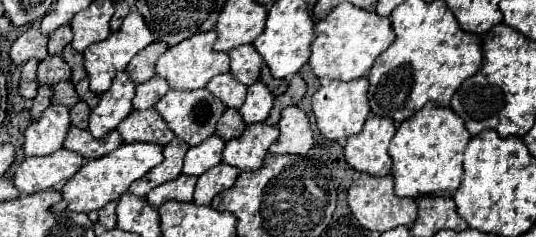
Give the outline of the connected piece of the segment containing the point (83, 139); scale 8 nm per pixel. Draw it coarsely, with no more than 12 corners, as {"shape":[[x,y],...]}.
{"shape":[[71,127],[63,147],[85,159],[115,151],[123,141],[117,131],[93,139]]}

